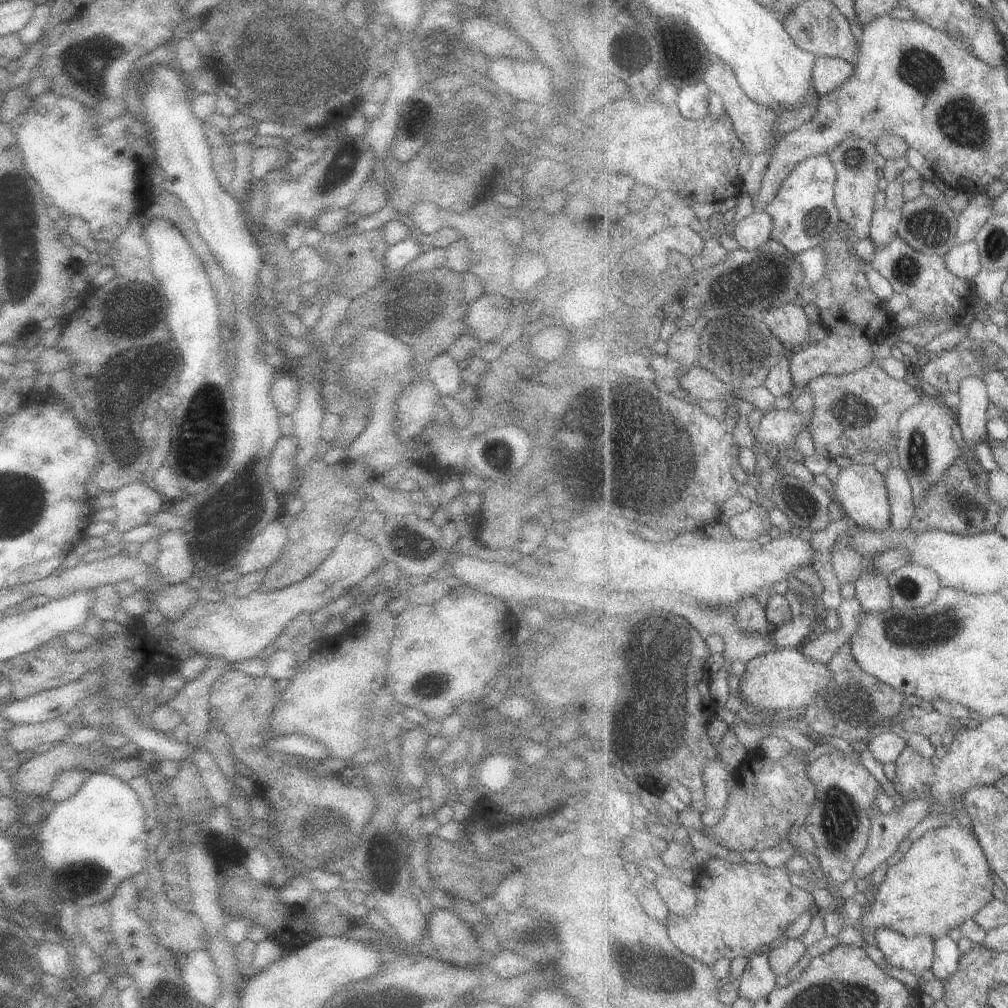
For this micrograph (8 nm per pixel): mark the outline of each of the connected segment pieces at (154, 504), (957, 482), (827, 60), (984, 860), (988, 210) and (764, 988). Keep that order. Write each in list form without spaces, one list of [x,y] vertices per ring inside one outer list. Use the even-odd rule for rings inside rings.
[[[138,480],[137,482],[120,488],[116,493],[112,494],[112,496],[112,508],[115,510],[117,515],[117,519],[113,526],[114,534],[130,532],[136,527],[148,524],[152,516],[162,512],[163,505],[168,506],[165,497],[162,496],[157,489],[152,490],[152,488],[148,488],[142,480]]]
[[[961,455],[956,465],[944,474],[944,481],[932,486],[922,504],[917,505],[917,512],[912,520],[914,530],[944,530],[955,534],[976,536],[995,530],[1003,517],[1003,507],[991,496],[992,474],[980,464],[980,460],[966,460]]]
[[[818,57],[815,66],[815,86],[820,94],[827,95],[848,82],[856,72],[856,65],[836,57]]]
[[[955,824],[944,826],[943,828],[933,829],[931,832],[928,832],[924,838],[920,838],[911,846],[911,849],[904,855],[901,862],[896,864],[896,866],[892,866],[889,868],[889,871],[886,875],[886,880],[881,885],[878,885],[877,888],[874,889],[873,892],[870,893],[870,901],[864,907],[864,912],[861,920],[857,921],[859,924],[859,928],[862,929],[864,934],[874,934],[878,930],[884,928],[894,928],[894,930],[898,930],[902,932],[902,934],[906,934],[907,936],[921,936],[921,935],[929,935],[934,939],[939,937],[944,937],[950,935],[950,932],[954,929],[959,929],[961,925],[964,925],[964,922],[971,921],[975,919],[975,917],[980,913],[980,910],[983,910],[990,902],[994,900],[994,883],[993,878],[993,869],[988,860],[988,856],[984,851],[982,844],[980,843],[979,837],[971,832],[968,829]]]
[[[984,191],[975,195],[970,206],[958,216],[958,238],[960,243],[976,241],[980,230],[996,212],[992,212],[992,198]]]
[[[771,952],[760,953],[750,959],[741,978],[741,997],[757,1003],[778,986],[778,975],[771,965]]]

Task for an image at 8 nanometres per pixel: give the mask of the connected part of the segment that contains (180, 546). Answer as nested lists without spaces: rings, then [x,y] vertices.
[[[165,530],[157,542],[161,549],[160,557],[154,565],[157,575],[169,584],[190,581],[196,572],[196,564],[183,530]]]

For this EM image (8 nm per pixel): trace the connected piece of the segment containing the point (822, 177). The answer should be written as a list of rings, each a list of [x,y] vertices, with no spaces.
[[[830,155],[808,157],[797,165],[766,210],[774,219],[772,239],[787,246],[794,254],[800,254],[830,240],[842,221],[835,199],[837,182],[837,166]]]

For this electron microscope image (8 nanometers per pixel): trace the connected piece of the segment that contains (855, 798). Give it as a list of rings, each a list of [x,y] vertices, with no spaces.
[[[841,748],[822,754],[809,766],[809,774],[819,794],[805,825],[817,842],[814,854],[826,873],[824,878],[829,881],[827,890],[834,895],[833,909],[845,914],[842,908],[844,900],[836,893],[836,888],[855,878],[856,864],[868,850],[872,831],[871,813],[877,807],[878,793],[883,792],[881,780],[856,760],[850,749],[845,751]]]

